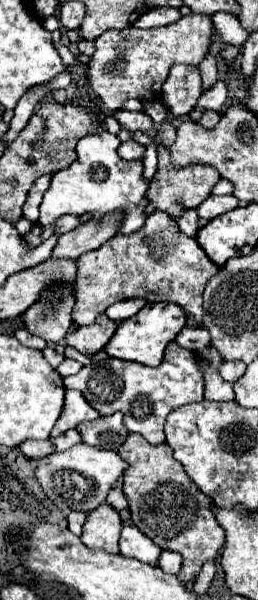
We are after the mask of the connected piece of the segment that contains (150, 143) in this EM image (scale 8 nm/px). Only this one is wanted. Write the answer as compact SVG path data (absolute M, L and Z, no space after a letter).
M132 132L132 139L136 140L140 144L146 147L145 156L143 159L143 178L149 182L156 170L158 165L158 155L157 155L157 148L154 144L154 141L147 135L144 135L142 132Z

